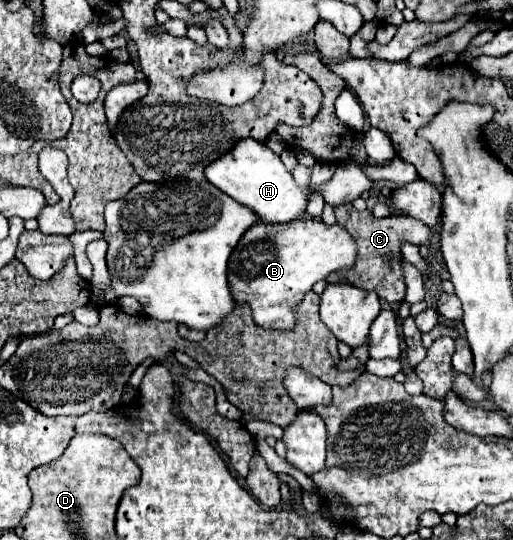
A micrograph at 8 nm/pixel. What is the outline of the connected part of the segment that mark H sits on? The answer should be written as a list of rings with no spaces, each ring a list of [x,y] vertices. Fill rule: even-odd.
[[[252,138],[242,140],[236,144],[236,148],[232,148],[232,152],[210,164],[206,168],[206,178],[218,190],[250,208],[260,222],[292,222],[306,214],[308,198],[304,188],[294,182],[292,174],[284,168],[278,154]]]

